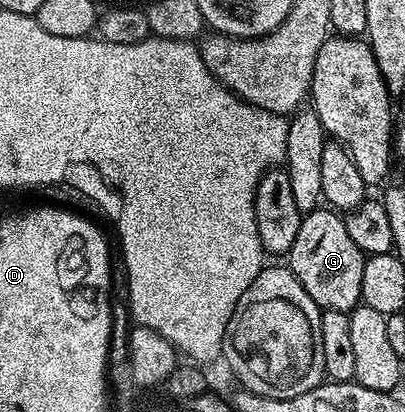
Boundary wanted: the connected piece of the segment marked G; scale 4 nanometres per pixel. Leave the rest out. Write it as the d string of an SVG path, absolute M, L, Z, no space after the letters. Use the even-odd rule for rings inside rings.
M322 210L303 214L296 241L292 241L292 249L288 253L288 266L300 285L304 285L308 297L312 297L323 311L349 313L362 303L360 281L364 281L367 256L358 248L356 241L352 241L345 218L336 210Z

